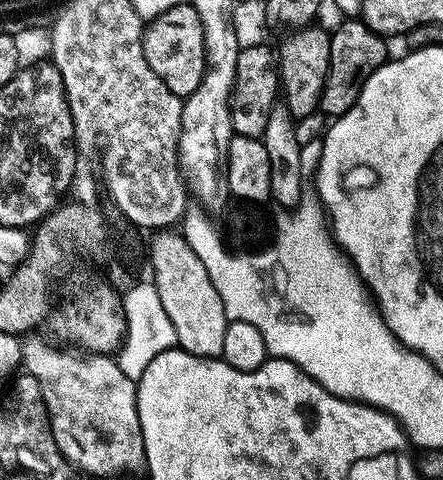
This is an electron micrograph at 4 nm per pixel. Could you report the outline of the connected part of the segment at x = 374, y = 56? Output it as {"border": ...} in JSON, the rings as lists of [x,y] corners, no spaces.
{"border":[[[348,17],[337,31],[331,32],[330,65],[328,76],[324,79],[324,96],[320,99],[319,110],[328,117],[344,115],[358,101],[362,85],[387,60],[385,36],[363,23],[359,18]]]}

